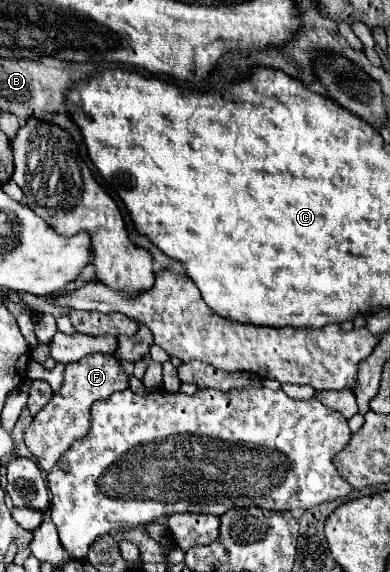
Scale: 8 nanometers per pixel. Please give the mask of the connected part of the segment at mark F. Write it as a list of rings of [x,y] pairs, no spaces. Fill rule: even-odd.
[[[90,354],[78,362],[66,364],[64,370],[64,382],[60,390],[52,396],[52,400],[34,416],[32,424],[24,432],[24,442],[32,456],[38,460],[38,464],[48,472],[56,462],[62,458],[62,454],[70,448],[74,440],[80,440],[88,434],[88,422],[90,422],[90,406],[96,400],[104,400],[114,392],[128,388],[128,374],[124,372],[120,360],[116,360],[112,354]]]

